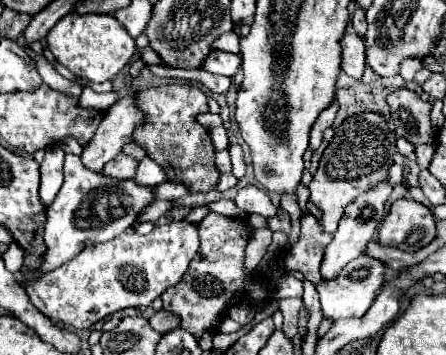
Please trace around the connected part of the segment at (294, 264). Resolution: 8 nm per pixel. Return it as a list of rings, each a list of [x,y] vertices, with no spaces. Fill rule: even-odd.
[[[309,213],[301,219],[301,235],[299,241],[285,253],[281,265],[283,269],[297,269],[311,283],[321,281],[321,261],[325,255],[325,247],[329,245],[331,235],[321,233],[317,219]]]

